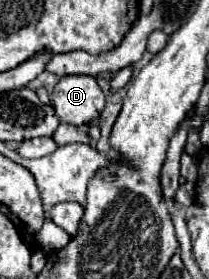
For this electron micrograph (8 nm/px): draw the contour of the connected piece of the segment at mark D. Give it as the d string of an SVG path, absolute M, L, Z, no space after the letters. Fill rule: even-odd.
M62 76L54 88L52 106L60 122L80 126L100 116L104 92L94 76Z

